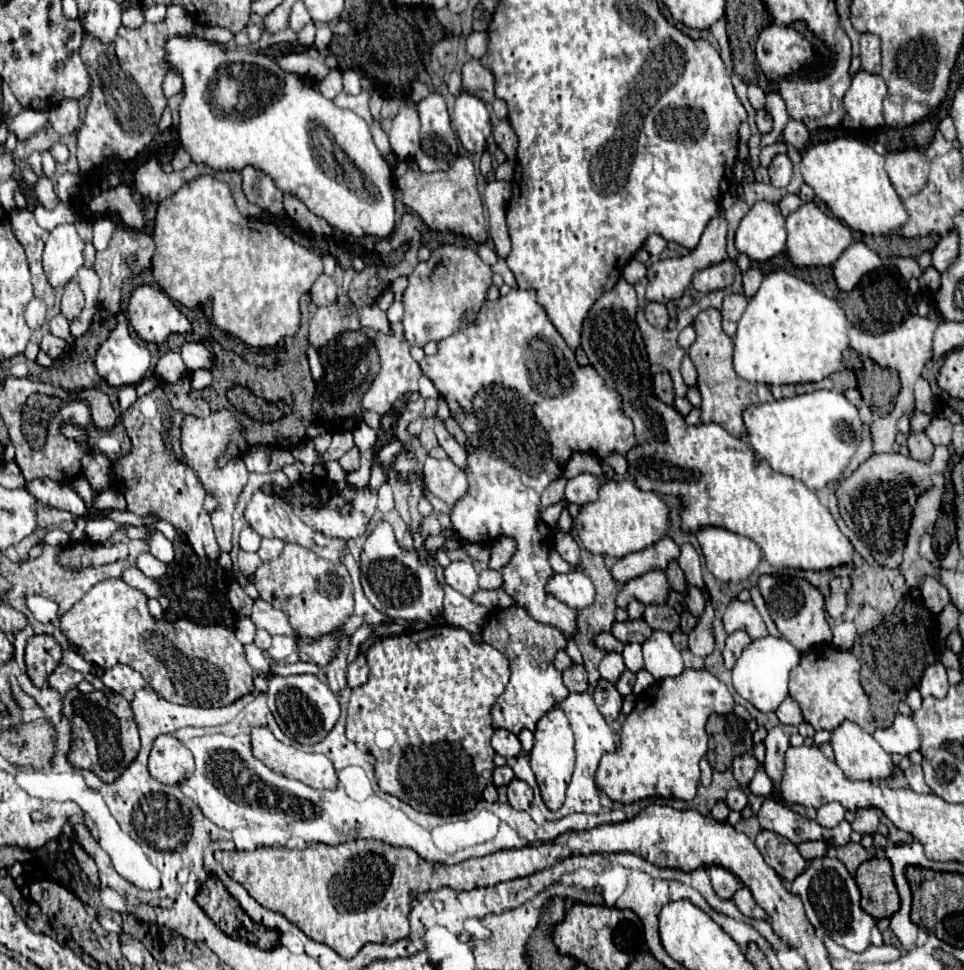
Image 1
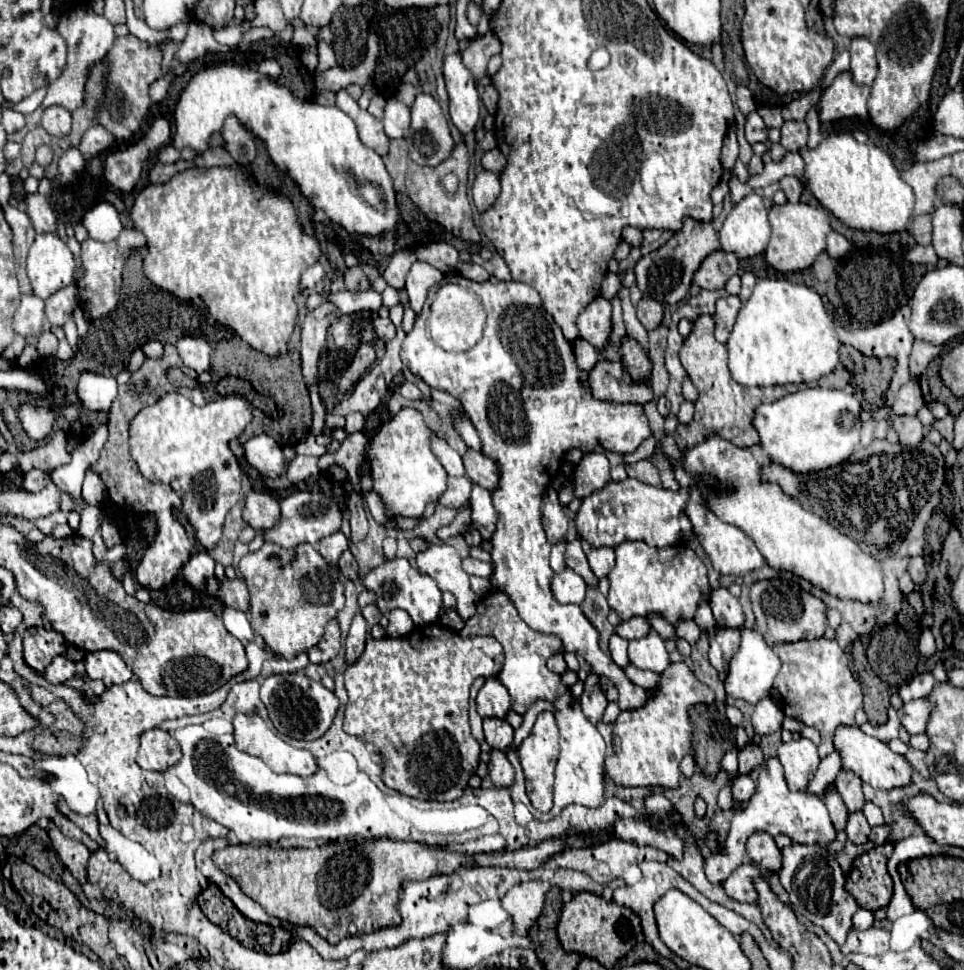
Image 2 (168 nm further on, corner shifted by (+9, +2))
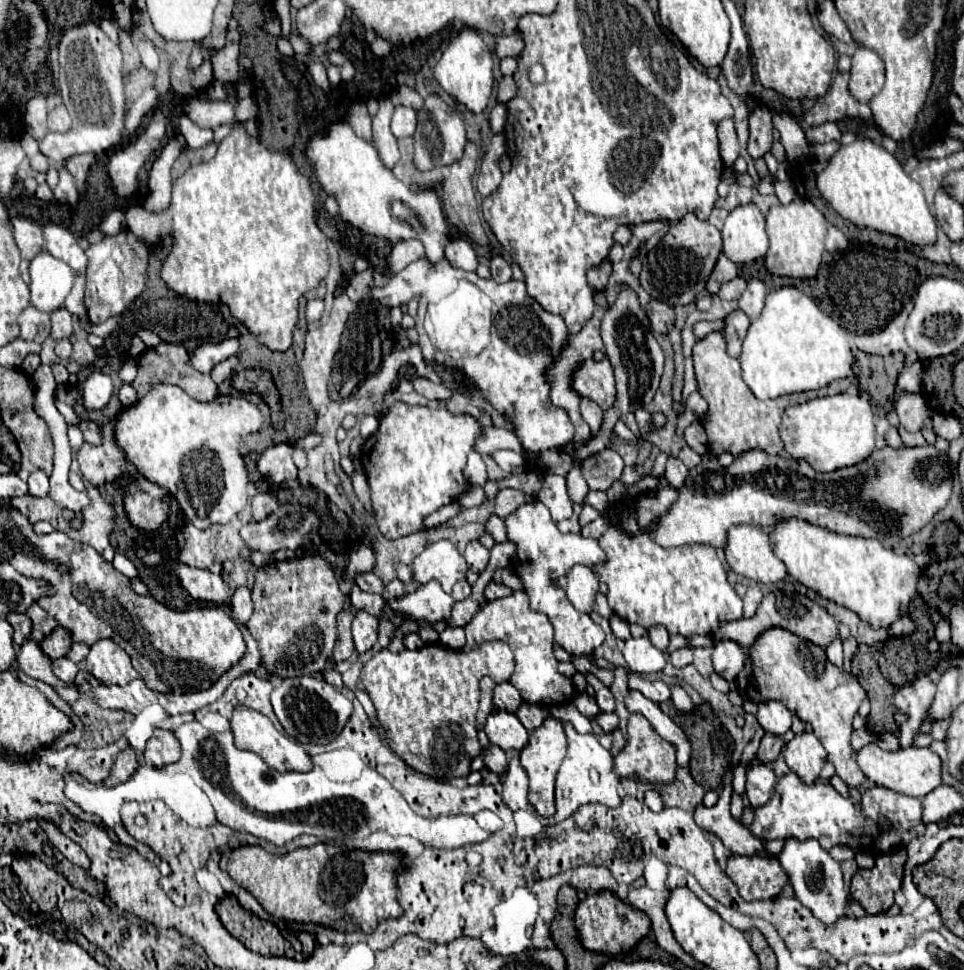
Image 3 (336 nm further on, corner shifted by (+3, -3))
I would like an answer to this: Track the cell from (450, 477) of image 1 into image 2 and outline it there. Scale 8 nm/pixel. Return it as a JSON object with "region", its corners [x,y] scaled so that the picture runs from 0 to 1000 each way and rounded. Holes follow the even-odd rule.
{"region":[[[484,491],[466,493],[464,495],[464,505],[455,513],[455,520],[476,526],[487,515],[487,509],[489,509],[489,495]]]}

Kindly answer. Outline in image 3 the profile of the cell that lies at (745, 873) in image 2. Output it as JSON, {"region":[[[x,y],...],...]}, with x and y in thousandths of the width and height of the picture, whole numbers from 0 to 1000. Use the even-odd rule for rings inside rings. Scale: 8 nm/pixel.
{"region":[[[758,881],[754,886],[752,900],[760,906],[773,929],[806,925],[818,910],[818,904],[806,884]]]}

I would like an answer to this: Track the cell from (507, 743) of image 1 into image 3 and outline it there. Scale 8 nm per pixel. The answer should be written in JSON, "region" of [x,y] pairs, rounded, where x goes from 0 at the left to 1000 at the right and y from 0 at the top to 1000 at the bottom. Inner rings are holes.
{"region":[[[511,731],[503,745],[503,756],[511,768],[520,772],[536,772],[540,774],[549,764],[549,754],[543,749],[534,735],[524,731]]]}

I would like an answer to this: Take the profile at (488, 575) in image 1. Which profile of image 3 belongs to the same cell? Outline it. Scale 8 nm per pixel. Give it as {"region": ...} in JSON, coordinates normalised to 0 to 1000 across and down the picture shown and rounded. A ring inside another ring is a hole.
{"region":[[[495,556],[487,558],[484,566],[482,566],[482,576],[484,576],[484,582],[487,582],[489,589],[499,591],[505,585],[505,578],[507,578],[507,566],[501,564]]]}

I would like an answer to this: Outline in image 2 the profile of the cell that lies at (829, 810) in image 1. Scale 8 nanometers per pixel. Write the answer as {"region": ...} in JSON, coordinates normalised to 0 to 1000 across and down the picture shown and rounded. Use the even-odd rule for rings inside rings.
{"region":[[[870,748],[864,759],[864,769],[872,779],[872,792],[893,800],[893,804],[899,804],[899,808],[910,814],[924,814],[930,810],[941,810],[945,806],[945,790],[939,779],[924,775],[920,767],[895,757],[889,748]]]}

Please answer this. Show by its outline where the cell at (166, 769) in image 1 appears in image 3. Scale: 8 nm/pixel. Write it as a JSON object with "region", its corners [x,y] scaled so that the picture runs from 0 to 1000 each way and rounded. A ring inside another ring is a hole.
{"region":[[[161,752],[159,760],[152,764],[152,770],[148,774],[150,789],[171,791],[175,787],[186,785],[186,780],[188,780],[188,770],[186,770],[184,760],[177,754]]]}

